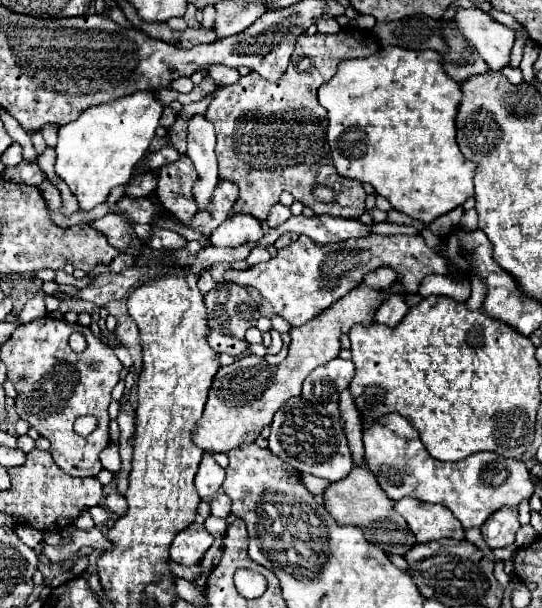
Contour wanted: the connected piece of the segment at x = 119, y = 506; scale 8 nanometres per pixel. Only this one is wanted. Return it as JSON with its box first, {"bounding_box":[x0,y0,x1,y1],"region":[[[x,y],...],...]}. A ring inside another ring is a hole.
{"bounding_box":[105,490,127,516],"region":[[[113,490],[111,494],[107,494],[105,506],[107,506],[111,512],[115,512],[117,516],[123,516],[123,514],[127,512],[127,502],[125,502],[125,498],[123,498],[117,490]]]}

